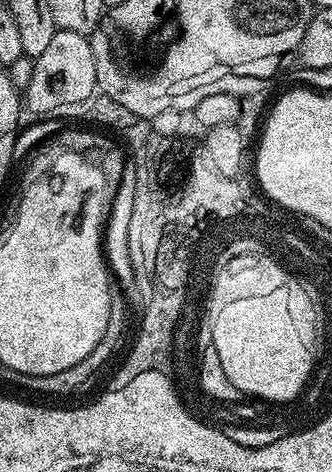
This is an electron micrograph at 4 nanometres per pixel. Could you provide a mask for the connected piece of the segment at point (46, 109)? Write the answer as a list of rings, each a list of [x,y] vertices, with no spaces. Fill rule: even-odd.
[[[72,30],[55,31],[44,54],[34,57],[32,82],[24,93],[24,104],[40,114],[58,114],[61,108],[81,106],[98,88],[96,58],[92,54],[90,36],[81,36]]]

